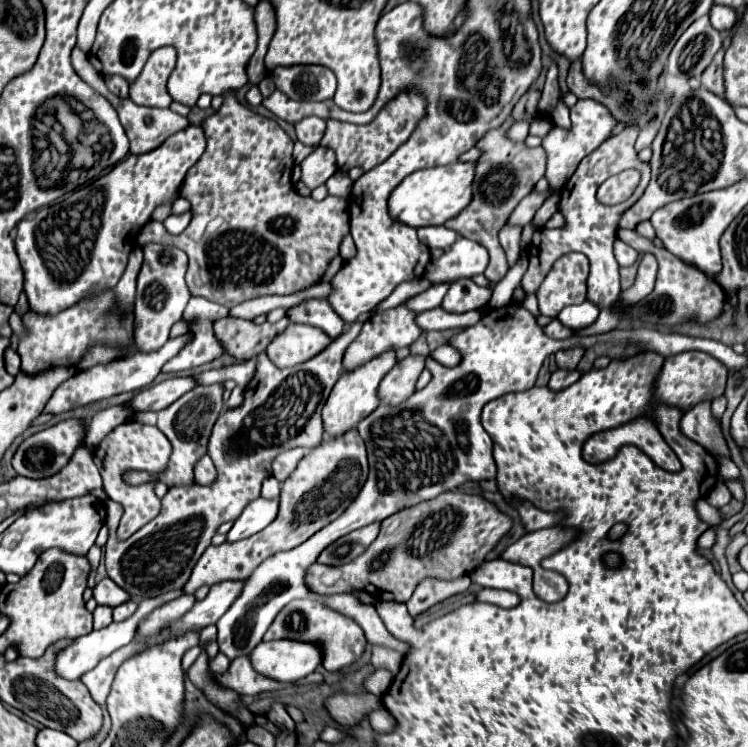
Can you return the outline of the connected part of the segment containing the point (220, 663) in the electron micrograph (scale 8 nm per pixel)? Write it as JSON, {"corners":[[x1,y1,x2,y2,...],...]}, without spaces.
{"corners":[[216,654,214,658,208,658,208,666,210,666,210,670,212,672,226,672,228,670,228,666,230,666,230,660,228,660,228,656,224,656,224,654]]}

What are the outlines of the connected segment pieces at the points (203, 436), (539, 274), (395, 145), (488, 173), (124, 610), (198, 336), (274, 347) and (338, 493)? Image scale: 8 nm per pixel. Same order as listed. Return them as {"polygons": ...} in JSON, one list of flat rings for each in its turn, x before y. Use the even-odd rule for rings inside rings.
{"polygons":[[[218,382,218,390,212,388,212,386,196,386,188,394,178,398,174,404,164,408,164,410,158,410,158,412,136,412,132,416,132,420,136,420,136,422,152,424,152,426,160,428,172,444,172,456,170,456,168,468,160,474,160,482,164,482,168,486,194,482,194,474,192,474,194,472,194,464,206,454,210,430,212,430,218,414,222,412,222,406,224,406,222,394,224,394,224,384,222,382]],[[624,128,618,136,602,142,592,154,588,154,580,166,576,168,576,172,570,176,570,180,566,182,566,186,562,188,562,196,560,196,560,212,566,218,566,224,558,230,548,230,548,228,540,228,540,232,536,232,534,240,532,240,532,250,530,252,530,268,522,278,522,288,526,292,536,292,538,286,542,284,542,280,552,268,554,262,570,252,582,252,588,256,590,260,590,278,588,278,588,300,598,304,600,308,606,308,608,304,614,304,620,298,620,274,618,274,618,262,614,258,614,240,616,240,616,230,618,230,618,222,620,216,626,208,630,208,644,192,644,188,650,182,650,164,640,162,634,150,634,142,636,142,636,128],[628,168,636,168,642,172,642,180,638,184,638,188,634,190,634,194,616,206,608,206,598,202,596,192,600,188,600,184,604,180,608,180,610,176,628,170]],[[406,90,406,92,398,94,392,102,388,102,382,108,382,112,366,126,328,120,328,128,326,128,326,134,320,144,326,148,332,148,336,152,340,172,348,172,354,166,360,166,364,172,368,172,374,166,378,166,380,162,384,162,390,154,394,154,410,138,418,120,424,116,424,112,426,112,424,98,420,94,416,94,416,90]],[[510,116,504,126,490,130,484,138,480,138,480,144,476,148,480,150,480,158,476,160,476,176,472,184,472,202,462,210,456,218,450,218,444,226,456,230,460,236,480,242,490,252,490,264,484,272,484,276,490,280,490,290,506,276,508,272,508,260,506,252,498,240,498,232,508,224,510,214,520,204,524,196,528,196,534,190,534,184,544,176,546,171,546,153,541,150,528,148,524,142,512,142,508,138,508,130,514,124,514,118]],[[130,598,128,602,116,606,116,608,114,608,114,622,122,622,122,620,130,618,130,616,136,612,136,608,138,608,138,602,136,602,134,598]],[[190,298,184,318,190,326,188,332,192,340,184,344,184,348,162,366,162,372,180,372,202,366,206,362,216,360,224,354,220,342,214,336,212,324,226,316,226,308,204,298]],[[288,324,286,330,268,344,266,354,278,368,290,368,314,358,330,342,332,340,322,330,304,324]],[[356,428,348,430,348,434,342,434,340,438,326,438,320,446,310,450,298,462,298,468,282,484,278,518,268,528,250,538,232,544,208,546,206,552,196,562,192,576,184,586,184,592,194,594,204,584,212,586,224,580,246,580,254,572,254,568,268,556,300,546,312,534,316,534,316,530,322,530,328,522,336,520,350,506,350,502,364,486,366,476,368,476,366,446]]]}

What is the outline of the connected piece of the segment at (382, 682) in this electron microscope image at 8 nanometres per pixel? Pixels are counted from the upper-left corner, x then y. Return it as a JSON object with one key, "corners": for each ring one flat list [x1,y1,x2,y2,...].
{"corners":[[380,668,380,670,374,670,372,674,368,674,368,676,364,678,364,688,366,688,370,694,374,694,374,696,380,698,380,696,390,688,390,682,392,682,392,674,390,674,388,670]]}

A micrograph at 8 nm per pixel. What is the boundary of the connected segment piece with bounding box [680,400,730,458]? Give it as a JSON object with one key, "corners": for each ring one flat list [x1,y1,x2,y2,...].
{"corners":[[700,402,688,410,680,422,682,432,714,455,730,458,730,448,720,420,712,416,710,402]]}

